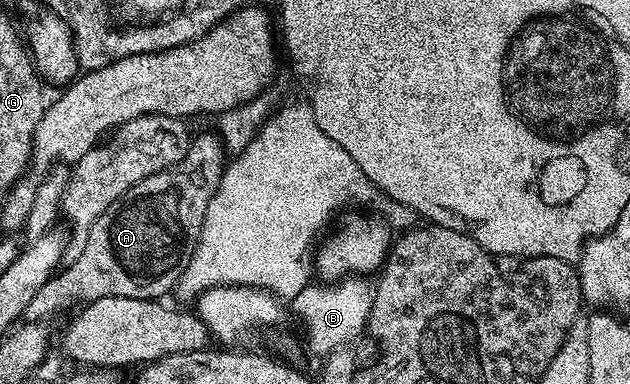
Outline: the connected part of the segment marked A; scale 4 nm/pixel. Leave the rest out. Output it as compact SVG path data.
M213 131L203 136L195 135L188 146L188 154L180 158L172 166L144 178L144 182L136 182L132 190L128 190L88 230L88 242L84 242L84 250L80 258L69 261L70 268L63 267L57 274L51 276L40 290L28 302L25 319L30 322L46 322L49 316L70 308L74 300L89 302L105 296L120 298L140 298L141 300L157 300L165 297L165 292L173 293L180 277L188 266L194 253L194 247L202 233L204 214L208 210L208 202L212 202L212 194L220 186L222 169L228 163L221 139Z

